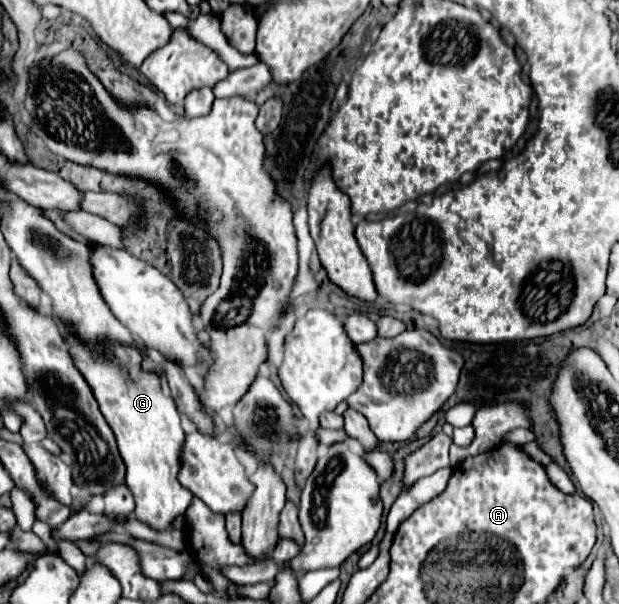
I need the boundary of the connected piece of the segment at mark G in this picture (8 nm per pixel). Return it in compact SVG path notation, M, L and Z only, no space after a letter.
M64 327L64 339L70 347L76 367L94 391L102 415L112 427L120 455L126 463L126 485L136 501L136 519L156 531L172 529L172 523L186 513L194 495L178 481L180 455L184 447L184 431L180 415L170 395L162 391L160 377L156 373L144 373L140 369L142 355L132 347L118 347L116 353L104 359L92 359Z

